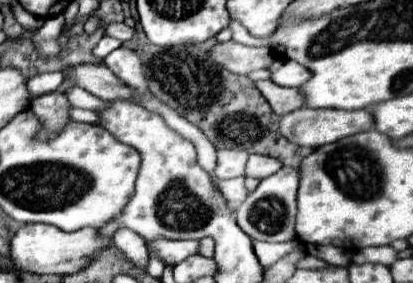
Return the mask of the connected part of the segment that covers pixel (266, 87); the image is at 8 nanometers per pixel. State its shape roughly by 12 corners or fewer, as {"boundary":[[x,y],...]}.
{"boundary":[[257,81],[257,89],[277,115],[305,105],[301,89]]}

